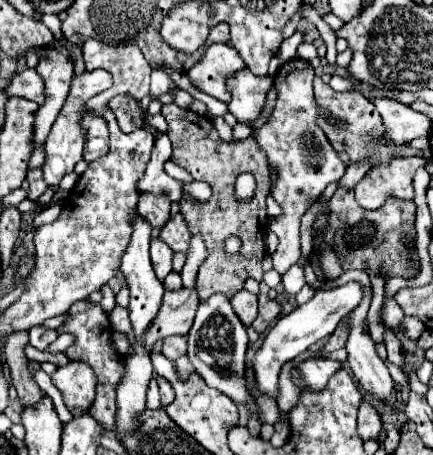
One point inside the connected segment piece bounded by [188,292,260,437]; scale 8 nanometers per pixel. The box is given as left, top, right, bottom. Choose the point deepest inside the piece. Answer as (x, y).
(217, 343)

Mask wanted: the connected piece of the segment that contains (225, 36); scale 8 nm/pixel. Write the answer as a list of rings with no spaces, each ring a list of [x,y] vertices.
[[[218,24],[214,30],[210,30],[210,36],[208,36],[208,44],[212,42],[228,42],[230,40],[230,34],[228,34],[228,24]]]

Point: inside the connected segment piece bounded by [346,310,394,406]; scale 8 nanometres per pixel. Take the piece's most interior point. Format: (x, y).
(372, 375)

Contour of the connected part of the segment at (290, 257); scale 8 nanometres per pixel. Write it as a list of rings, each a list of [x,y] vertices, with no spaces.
[[[290,60],[282,64],[274,76],[274,86],[278,90],[278,100],[268,122],[254,130],[254,140],[268,158],[268,166],[276,170],[270,194],[282,206],[282,216],[270,222],[270,230],[280,238],[276,252],[272,254],[274,270],[284,276],[292,264],[300,258],[300,218],[332,182],[344,176],[346,164],[338,158],[338,152],[330,146],[324,130],[316,124],[320,106],[316,104],[314,90],[314,68],[306,60]]]

